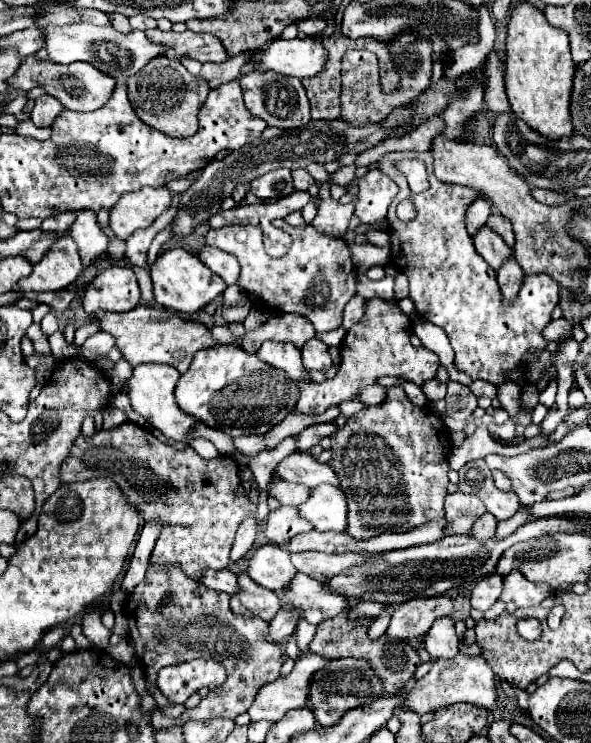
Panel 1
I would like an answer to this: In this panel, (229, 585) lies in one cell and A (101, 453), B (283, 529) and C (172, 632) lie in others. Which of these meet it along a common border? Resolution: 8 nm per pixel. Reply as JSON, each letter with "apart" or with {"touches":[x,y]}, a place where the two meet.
{"A":{"touches":[212,569]},"B":"apart","C":{"touches":[214,589]}}

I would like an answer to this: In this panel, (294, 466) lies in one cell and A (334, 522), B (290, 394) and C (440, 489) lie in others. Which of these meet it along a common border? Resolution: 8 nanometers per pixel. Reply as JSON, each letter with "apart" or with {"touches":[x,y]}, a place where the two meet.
{"A":{"touches":[326,483]},"B":"apart","C":{"touches":[335,472]}}

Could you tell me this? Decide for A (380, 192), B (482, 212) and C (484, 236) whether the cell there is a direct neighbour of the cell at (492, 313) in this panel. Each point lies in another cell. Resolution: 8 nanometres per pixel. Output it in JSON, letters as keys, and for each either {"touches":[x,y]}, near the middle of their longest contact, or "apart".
{"A":{"touches":[396,185]},"B":{"touches":[465,216]},"C":{"touches":[481,256]}}

